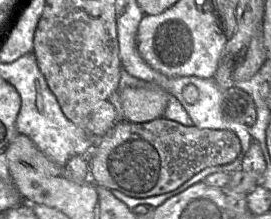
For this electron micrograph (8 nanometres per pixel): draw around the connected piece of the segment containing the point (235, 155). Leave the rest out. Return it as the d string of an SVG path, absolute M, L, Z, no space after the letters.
M163 116L135 123L119 119L103 136L95 139L88 154L89 178L95 183L133 198L165 194L205 168L243 160L253 138L249 128L229 122L229 129L201 129L185 126Z

